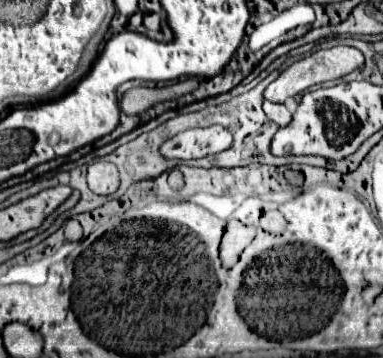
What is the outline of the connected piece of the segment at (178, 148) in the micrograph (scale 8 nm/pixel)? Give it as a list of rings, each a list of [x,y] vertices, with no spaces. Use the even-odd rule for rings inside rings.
[[[212,125],[206,129],[192,129],[192,131],[182,131],[162,143],[160,155],[164,159],[200,159],[206,155],[216,155],[232,147],[232,135],[220,127]]]

